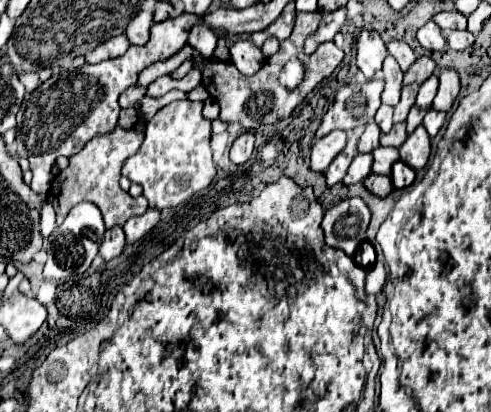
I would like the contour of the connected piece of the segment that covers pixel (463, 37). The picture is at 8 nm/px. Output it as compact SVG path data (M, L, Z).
M449 31L449 33L445 33L445 37L447 37L447 45L453 51L463 51L469 45L473 45L473 41L475 41L475 35L469 31Z

